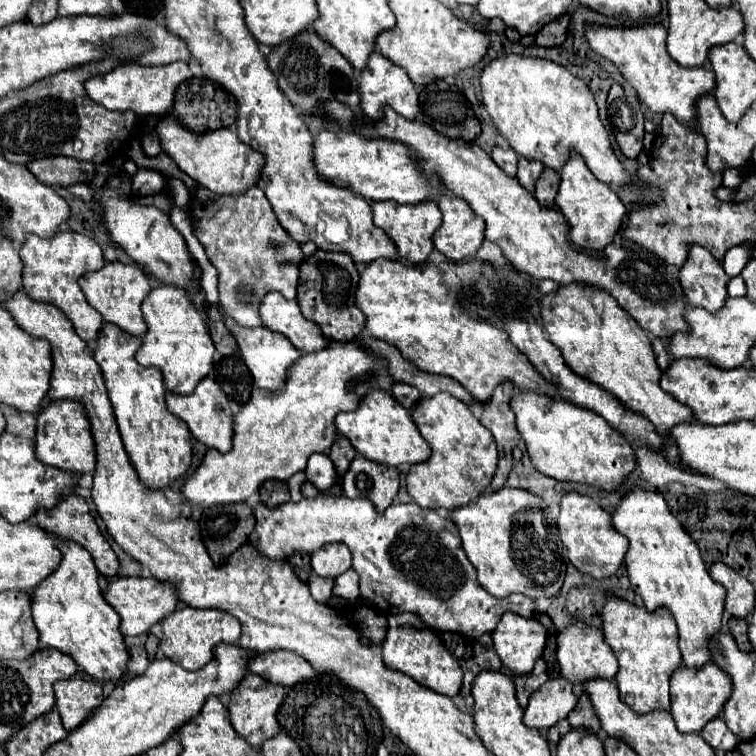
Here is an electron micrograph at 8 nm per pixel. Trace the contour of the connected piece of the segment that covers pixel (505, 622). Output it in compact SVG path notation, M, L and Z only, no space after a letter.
M505 613L493 631L495 651L513 675L525 675L541 657L547 641L547 629L515 613Z

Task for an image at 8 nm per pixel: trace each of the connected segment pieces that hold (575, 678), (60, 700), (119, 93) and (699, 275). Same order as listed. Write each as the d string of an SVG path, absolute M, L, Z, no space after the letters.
M571 623L567 629L563 629L557 635L557 663L561 669L561 675L569 679L573 685L581 685L585 681L593 679L611 679L617 673L617 659L609 645L605 645L603 631L597 627L581 627L577 623Z
M69 679L55 683L55 709L63 719L63 727L67 731L77 729L101 703L103 689L95 681L85 679Z
M185 61L169 65L139 65L125 63L105 75L95 75L85 83L89 97L109 111L133 111L137 115L165 115L171 109L175 89L179 83L191 79L193 73Z
M691 247L689 261L679 271L679 281L683 283L689 305L707 311L719 311L725 305L729 279L723 265L703 247Z

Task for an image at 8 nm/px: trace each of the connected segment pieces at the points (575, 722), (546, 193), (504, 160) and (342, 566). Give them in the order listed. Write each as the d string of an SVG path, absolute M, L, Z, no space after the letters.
M583 693L583 697L581 697L579 703L577 703L577 707L569 713L567 719L569 719L571 727L587 727L587 729L593 731L593 733L599 733L599 731L601 731L601 727L599 727L599 719L597 719L593 707L589 705L589 697L587 697L587 693Z
M545 169L545 171L541 173L541 177L539 177L539 181L537 181L535 199L537 199L543 207L553 207L559 183L561 183L559 173L553 171L553 169Z
M495 147L493 149L493 161L507 173L507 175L513 175L515 177L515 173L517 173L517 153L513 151L513 149L509 149L509 151L505 151L505 149L501 149L501 147Z
M331 543L311 555L311 567L321 577L339 577L351 567L351 551L343 543Z

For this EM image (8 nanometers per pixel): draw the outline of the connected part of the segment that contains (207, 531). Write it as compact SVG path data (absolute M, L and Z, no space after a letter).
M245 501L217 505L203 511L199 525L213 563L223 565L231 553L247 543L255 527L255 515Z

